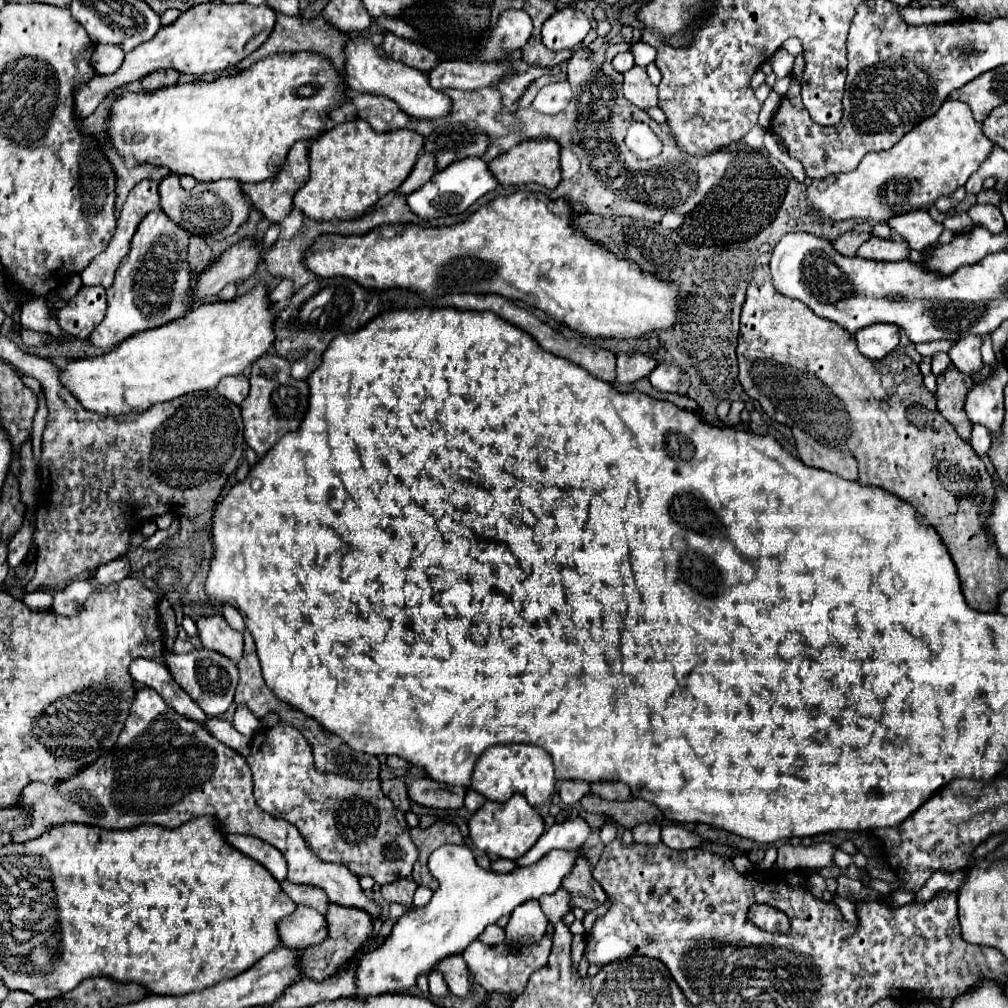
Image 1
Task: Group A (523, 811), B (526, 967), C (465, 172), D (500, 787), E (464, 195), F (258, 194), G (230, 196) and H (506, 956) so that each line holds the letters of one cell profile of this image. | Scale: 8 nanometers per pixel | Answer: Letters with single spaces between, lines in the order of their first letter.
A
B H
C E
D
F
G

